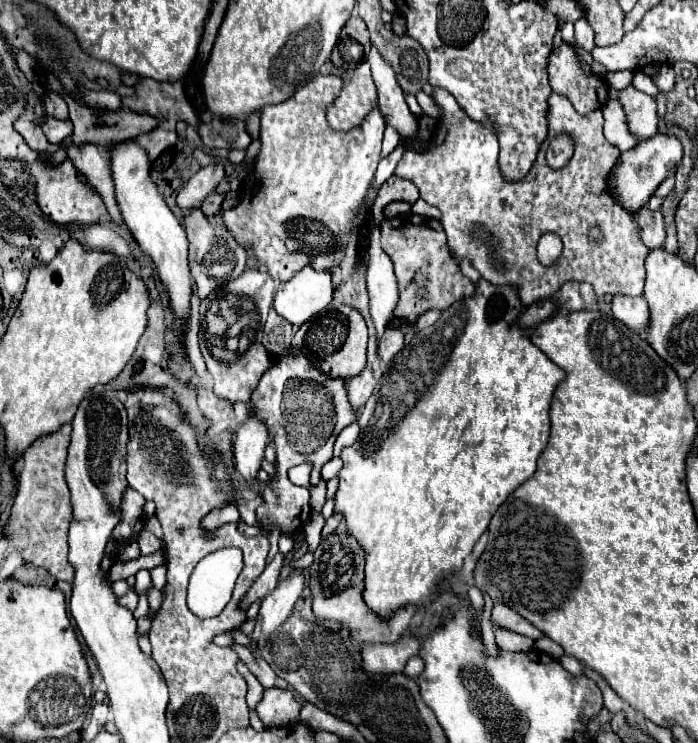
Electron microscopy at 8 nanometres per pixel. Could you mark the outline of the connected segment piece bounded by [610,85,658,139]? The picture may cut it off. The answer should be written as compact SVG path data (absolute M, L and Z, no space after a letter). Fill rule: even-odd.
M632 85L622 91L610 89L610 97L618 97L628 115L628 127L638 139L650 139L658 131L658 105L656 97L646 95Z

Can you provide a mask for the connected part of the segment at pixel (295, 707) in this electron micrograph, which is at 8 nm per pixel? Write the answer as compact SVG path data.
M272 687L264 691L262 701L258 703L256 711L266 727L284 727L300 721L302 701L290 689Z

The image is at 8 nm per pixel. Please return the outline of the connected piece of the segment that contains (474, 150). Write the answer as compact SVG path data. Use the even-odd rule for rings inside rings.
M434 89L434 101L440 105L440 115L442 121L448 121L450 117L450 127L446 129L446 139L442 145L432 143L428 147L426 153L414 153L412 149L408 149L401 160L398 162L394 171L398 177L406 177L410 179L418 191L420 197L438 207L442 211L442 227L446 231L448 237L448 247L452 251L452 255L460 261L467 258L474 263L474 267L480 271L480 275L484 279L488 279L490 283L502 285L502 283L510 283L518 287L520 299L522 303L528 307L534 301L540 299L548 299L554 293L560 291L560 287L566 281L588 281L590 285L594 285L596 295L628 295L628 297L636 297L642 295L644 289L644 279L646 279L646 271L644 271L644 259L650 253L648 247L644 247L642 239L640 239L640 231L638 225L634 223L634 215L632 211L626 211L620 203L616 203L616 199L612 197L612 193L608 191L608 177L612 167L616 165L620 151L618 147L614 147L612 143L606 141L606 137L602 135L602 111L596 109L588 115L578 115L574 113L574 107L568 103L566 97L562 97L560 93L550 93L548 97L548 111L546 111L546 119L548 119L548 135L544 139L544 143L540 145L540 151L536 155L536 163L532 165L532 171L528 171L528 175L520 181L508 181L504 179L500 167L498 167L498 139L496 139L496 129L492 123L476 123L474 119L468 119L468 115L464 113L464 109L456 103L456 99L452 97L450 91ZM560 131L568 131L576 143L576 151L572 155L572 159L558 171L550 169L546 165L544 153L548 149L548 143L560 133ZM475 225L483 225L486 231L494 237L494 250L489 251L482 241L478 241L472 236L472 229ZM596 227L600 229L600 241L594 243L590 237L590 229ZM542 233L556 233L562 243L564 249L560 253L560 257L552 263L552 265L542 265L536 257L536 245ZM492 257L498 259L502 263L504 271L498 271L496 265L492 264Z

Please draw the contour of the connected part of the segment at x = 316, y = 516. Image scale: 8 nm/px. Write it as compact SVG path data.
M312 511L310 513L310 519L304 527L304 533L306 533L306 541L310 545L310 551L314 551L320 543L320 537L322 537L322 525L324 525L324 517L320 511Z

